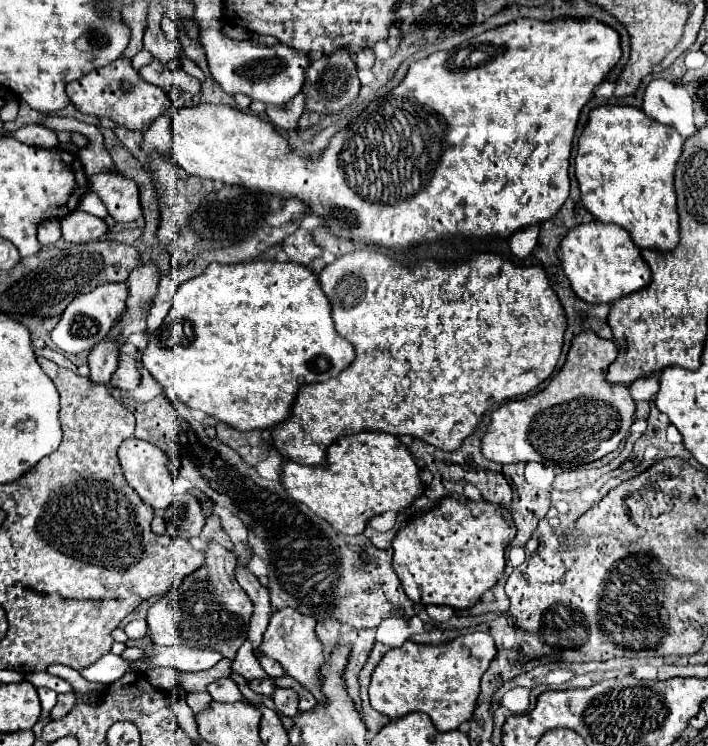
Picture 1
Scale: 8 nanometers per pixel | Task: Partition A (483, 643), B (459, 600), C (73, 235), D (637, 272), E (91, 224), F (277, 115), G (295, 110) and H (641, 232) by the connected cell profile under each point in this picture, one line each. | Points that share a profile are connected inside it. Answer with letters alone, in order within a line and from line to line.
A
B
C E
D
F G
H

